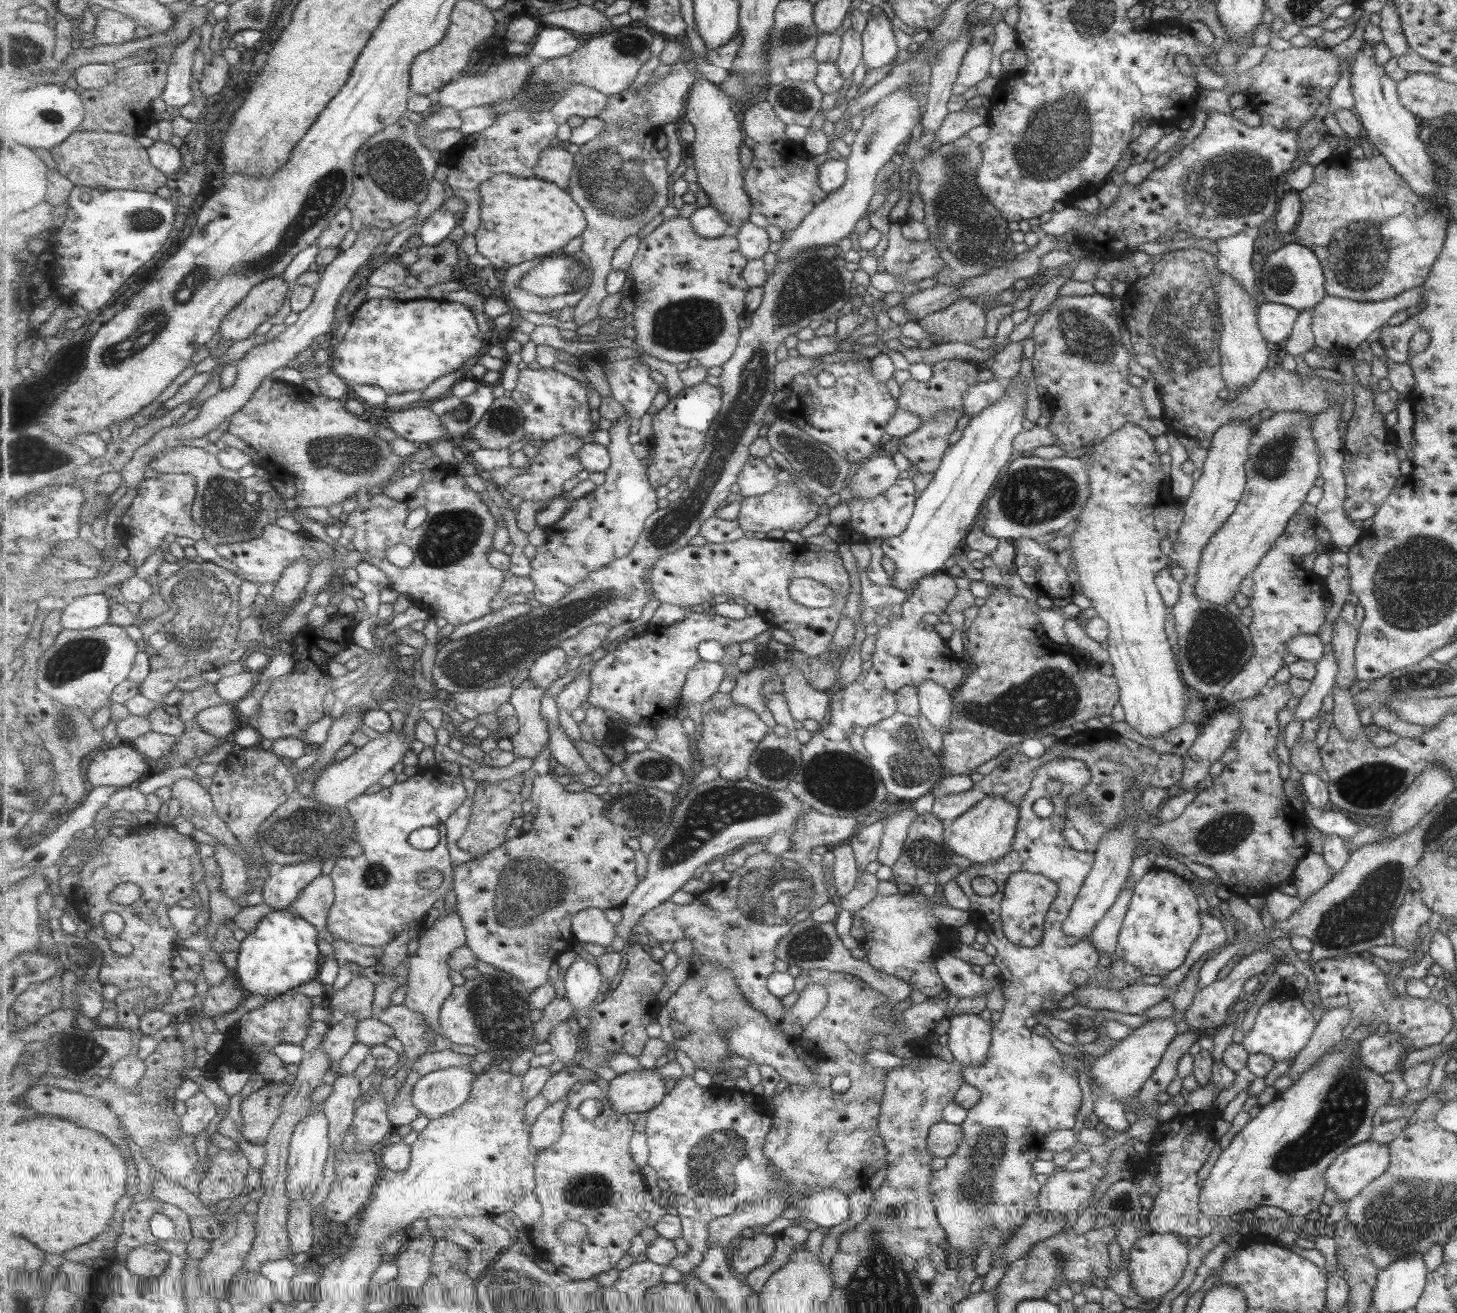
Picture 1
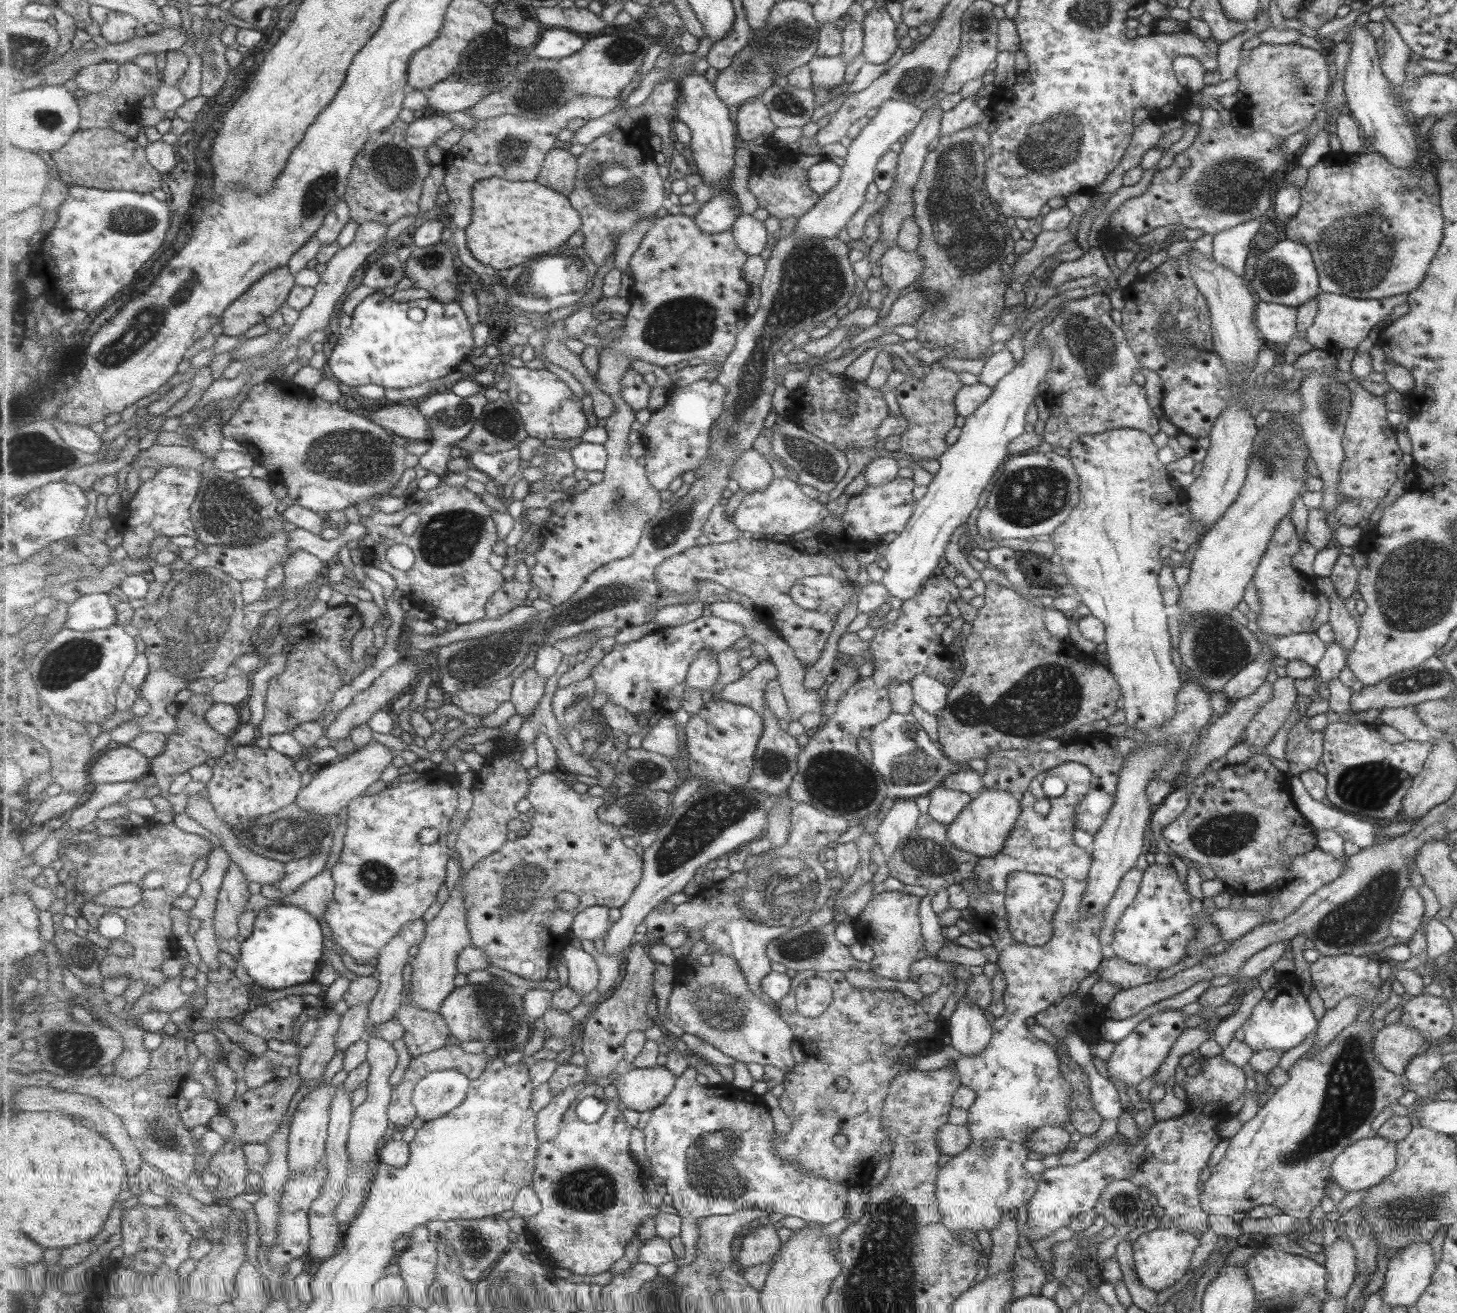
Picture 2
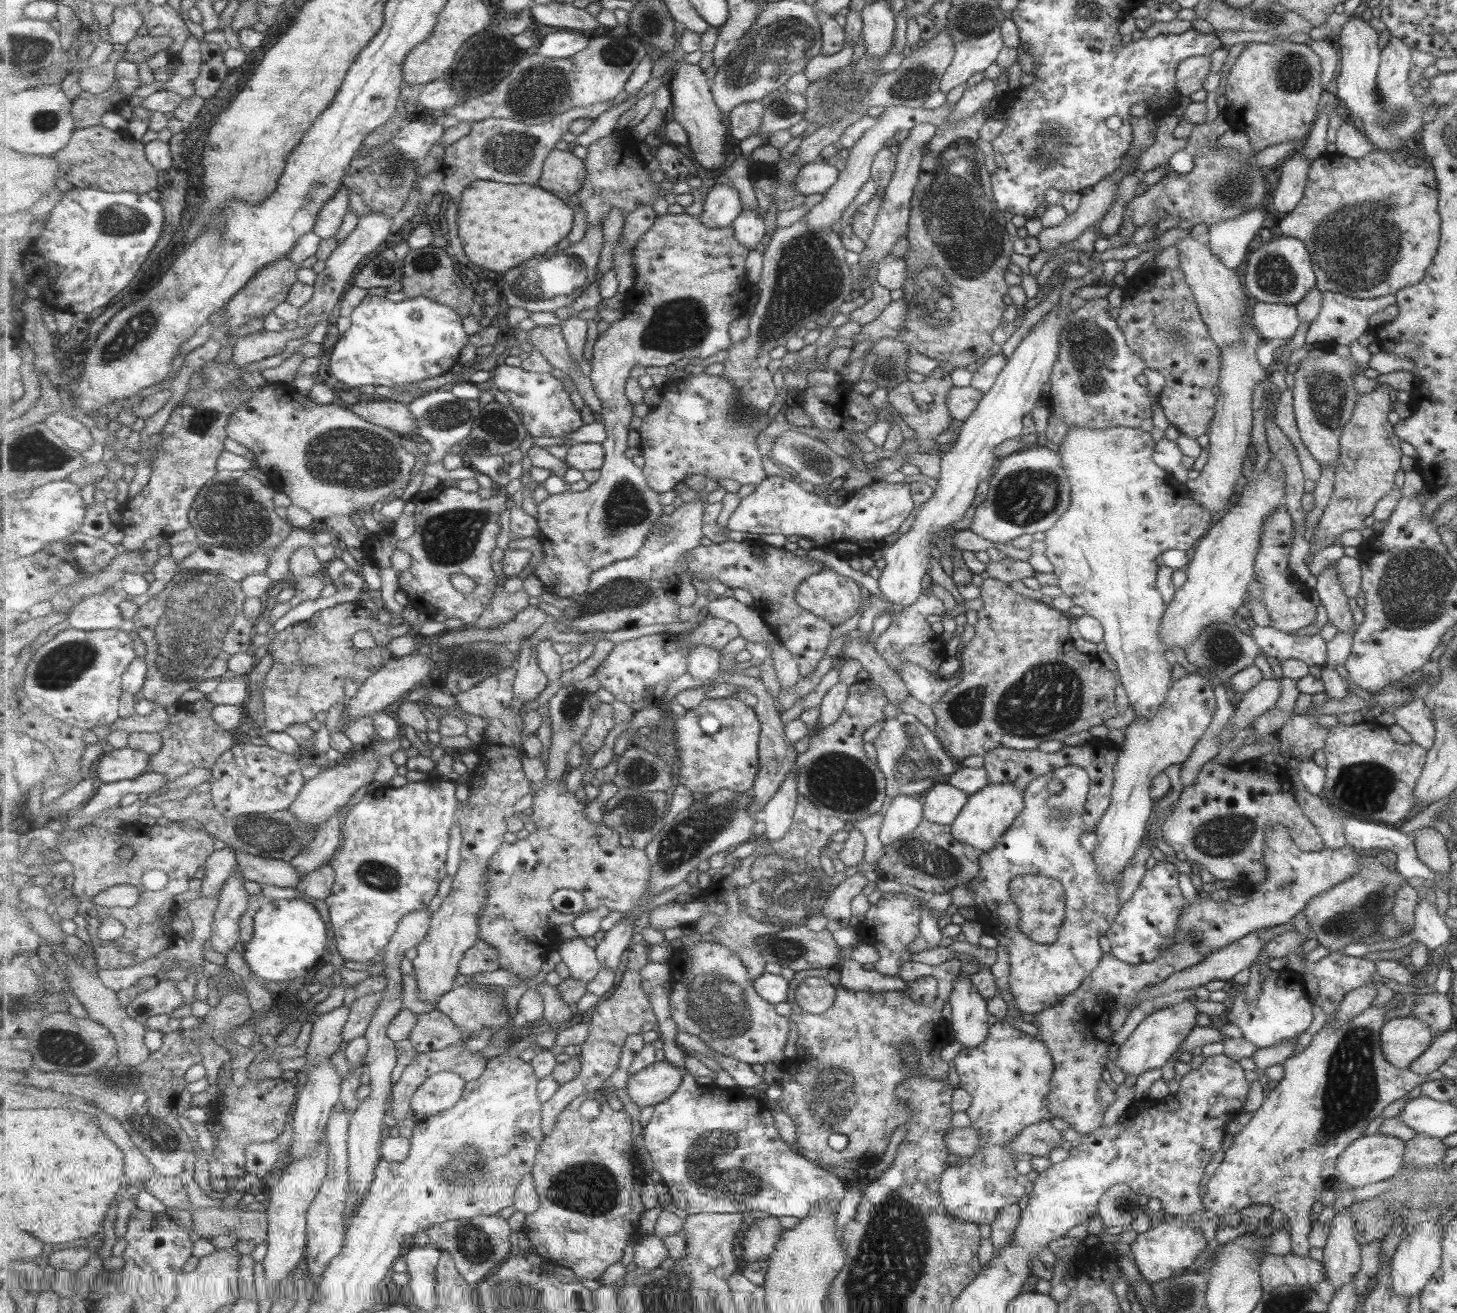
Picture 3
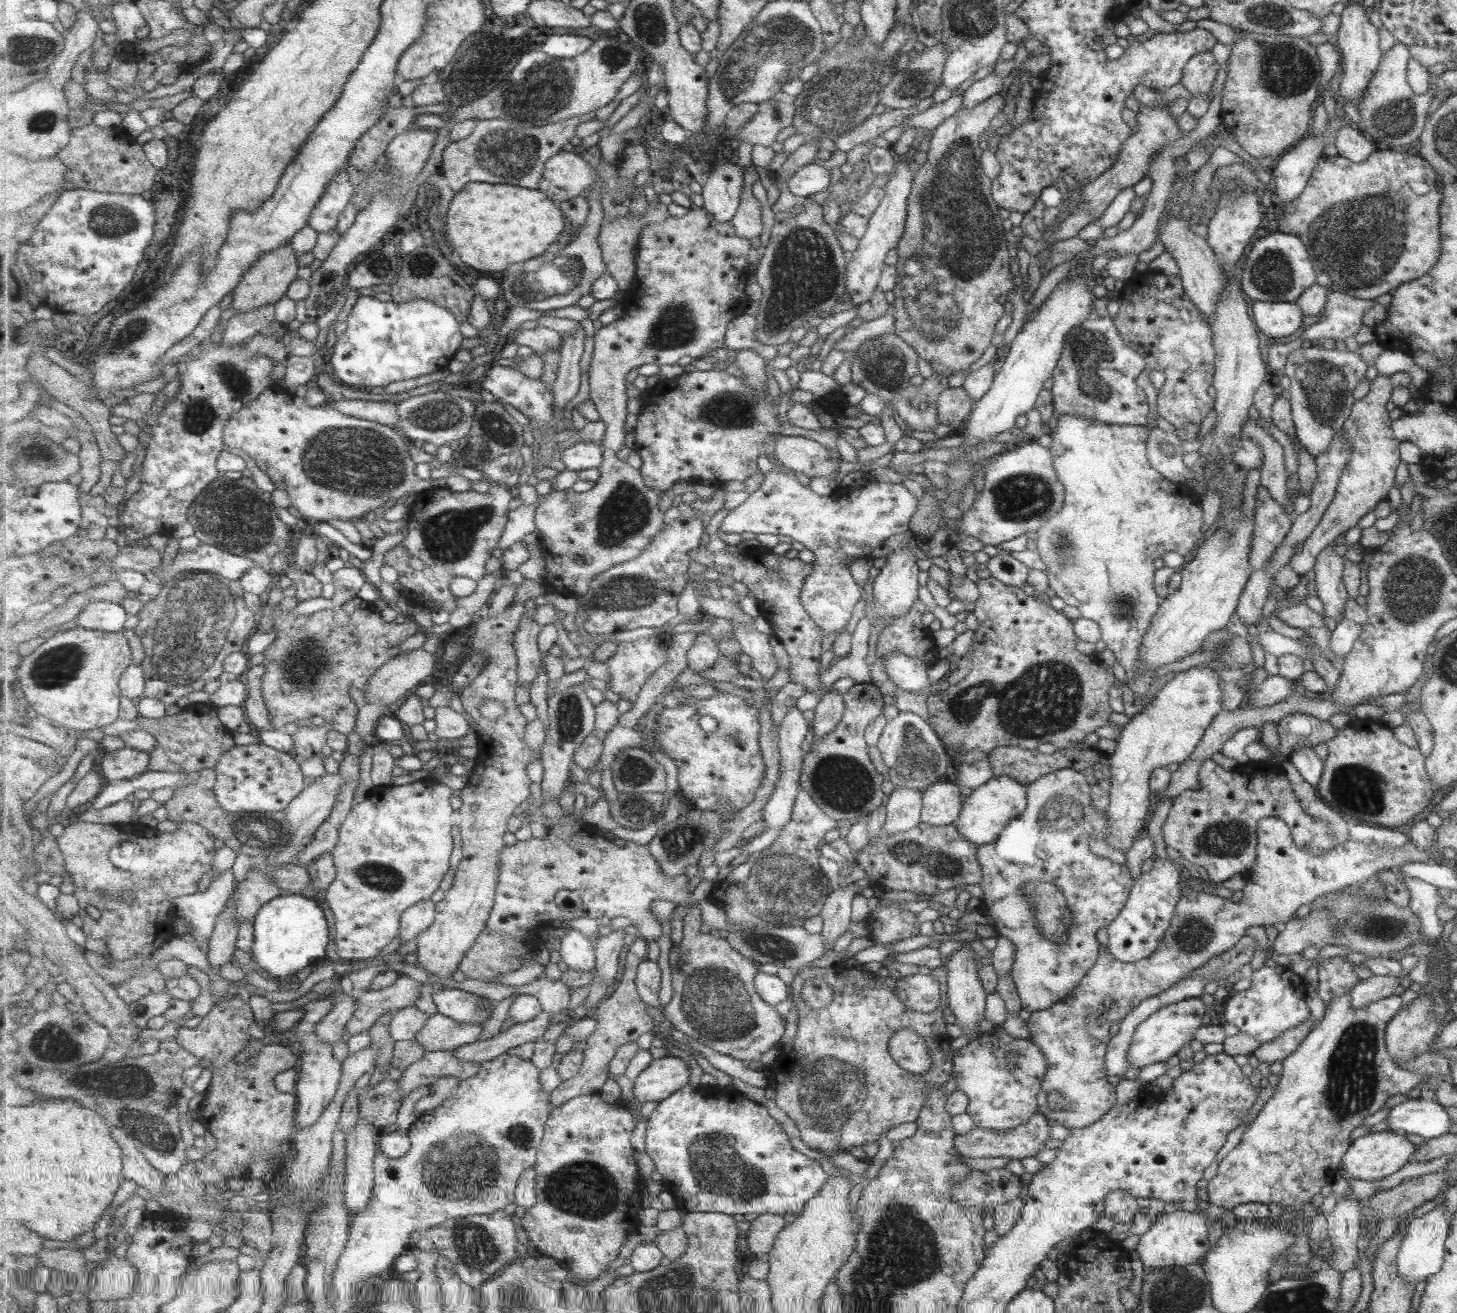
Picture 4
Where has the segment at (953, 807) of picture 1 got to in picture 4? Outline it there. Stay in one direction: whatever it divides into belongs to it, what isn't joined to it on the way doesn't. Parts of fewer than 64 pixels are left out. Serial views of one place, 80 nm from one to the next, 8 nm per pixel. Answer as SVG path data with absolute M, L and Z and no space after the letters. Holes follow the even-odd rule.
M947 780L931 784L922 790L919 821L932 826L954 825L962 807L961 790Z

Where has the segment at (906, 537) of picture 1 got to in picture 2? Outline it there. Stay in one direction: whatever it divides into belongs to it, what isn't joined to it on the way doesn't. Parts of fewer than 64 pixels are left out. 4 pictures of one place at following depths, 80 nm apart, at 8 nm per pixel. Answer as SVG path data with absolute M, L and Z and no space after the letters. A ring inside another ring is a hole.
M1035 342L1029 350L1025 350L1023 358L1015 361L1013 368L995 383L991 394L988 394L989 398L986 398L971 416L965 418L965 424L960 428L957 440L948 445L948 450L941 454L937 474L933 475L932 480L926 486L925 496L921 500L912 502L911 515L908 522L905 523L904 529L876 546L878 558L883 558L887 562L887 568L884 570L878 586L885 587L885 590L891 594L893 603L897 604L913 598L922 589L925 581L934 576L939 569L937 562L943 557L943 548L947 544L951 531L959 525L965 525L969 512L976 507L975 504L981 490L985 489L995 468L1007 456L1007 444L1023 432L1023 426L1025 426L1023 416L1025 416L1029 404L1034 402L1033 398L1037 396L1037 384L1043 382L1051 362L1051 350L1045 344Z

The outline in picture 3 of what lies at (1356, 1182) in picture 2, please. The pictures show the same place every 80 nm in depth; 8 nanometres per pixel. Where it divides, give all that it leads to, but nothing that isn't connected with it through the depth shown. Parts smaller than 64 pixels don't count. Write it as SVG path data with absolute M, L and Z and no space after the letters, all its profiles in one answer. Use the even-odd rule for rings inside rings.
M1377 1134L1361 1135L1353 1140L1344 1152L1341 1152L1336 1163L1338 1178L1351 1188L1357 1188L1357 1186L1361 1187L1393 1177L1398 1174L1404 1162L1405 1150L1406 1144L1399 1137Z

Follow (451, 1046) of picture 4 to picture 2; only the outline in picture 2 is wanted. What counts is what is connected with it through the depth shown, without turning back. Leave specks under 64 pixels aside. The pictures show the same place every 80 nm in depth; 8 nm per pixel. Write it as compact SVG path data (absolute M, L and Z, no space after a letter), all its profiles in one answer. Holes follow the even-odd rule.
M403 1005L393 1019L405 1027L403 1040L413 1058L440 1050L454 1041L447 1019L440 1012Z

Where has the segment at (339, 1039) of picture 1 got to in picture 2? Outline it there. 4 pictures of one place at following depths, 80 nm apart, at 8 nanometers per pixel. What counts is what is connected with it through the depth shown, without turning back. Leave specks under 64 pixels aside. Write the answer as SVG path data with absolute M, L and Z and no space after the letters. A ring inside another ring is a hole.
M370 1003L349 1007L342 1015L342 1025L335 1037L337 1050L347 1051L368 1034Z

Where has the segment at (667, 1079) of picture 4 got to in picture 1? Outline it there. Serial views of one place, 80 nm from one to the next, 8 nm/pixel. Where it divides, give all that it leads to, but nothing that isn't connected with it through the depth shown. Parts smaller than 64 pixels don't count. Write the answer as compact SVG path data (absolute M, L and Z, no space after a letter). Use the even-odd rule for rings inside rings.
M643 1069L617 1075L609 1082L608 1092L619 1112L648 1113L663 1102L668 1095L668 1086L661 1073Z

